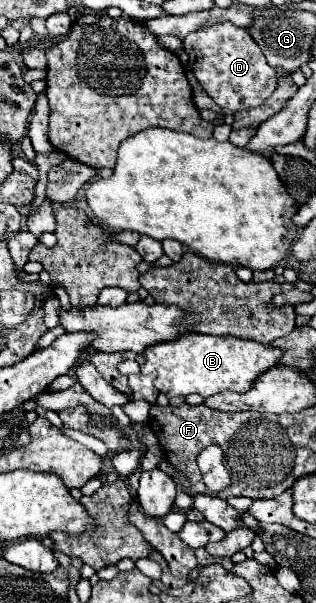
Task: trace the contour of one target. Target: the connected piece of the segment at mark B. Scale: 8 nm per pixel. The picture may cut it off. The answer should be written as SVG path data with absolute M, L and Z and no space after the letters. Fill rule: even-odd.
M188 333L172 343L156 343L156 347L148 347L148 351L142 351L136 361L140 363L142 373L156 373L154 387L168 397L186 397L190 393L210 397L222 391L248 391L258 375L276 365L280 355L280 349L256 341Z

